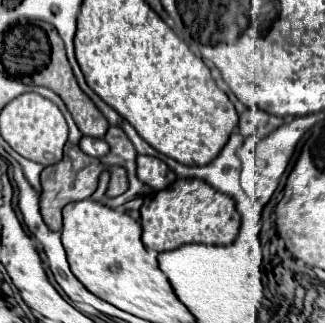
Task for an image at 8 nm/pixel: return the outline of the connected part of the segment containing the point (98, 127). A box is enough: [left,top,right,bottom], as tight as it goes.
[32,30,110,138]

